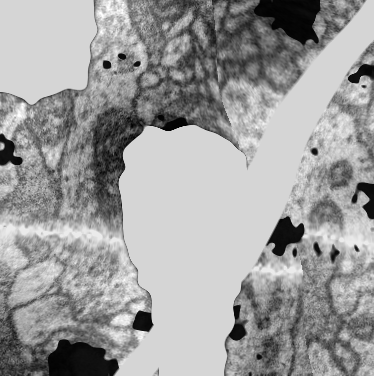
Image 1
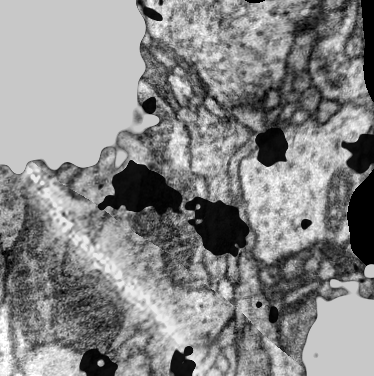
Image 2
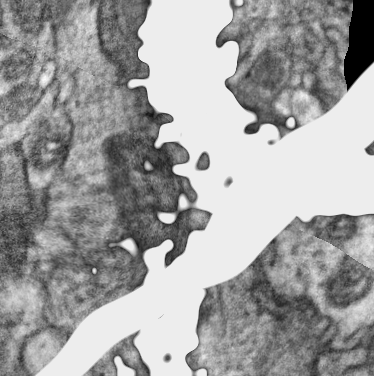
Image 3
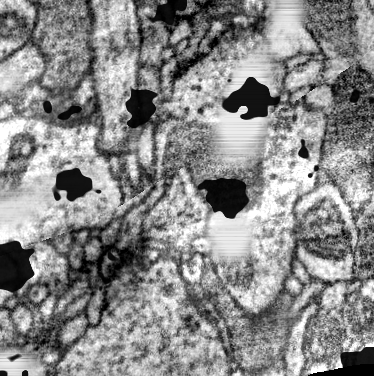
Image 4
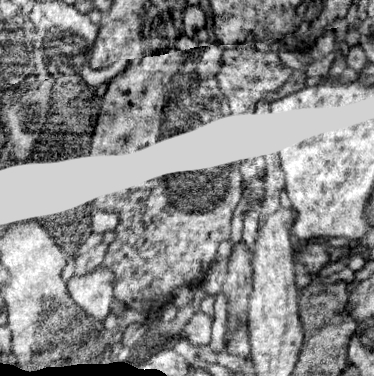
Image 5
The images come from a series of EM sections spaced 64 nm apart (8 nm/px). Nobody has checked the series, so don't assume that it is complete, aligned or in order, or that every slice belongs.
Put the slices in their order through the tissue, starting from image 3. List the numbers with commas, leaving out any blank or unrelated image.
3, 1, 4, 5, 2

